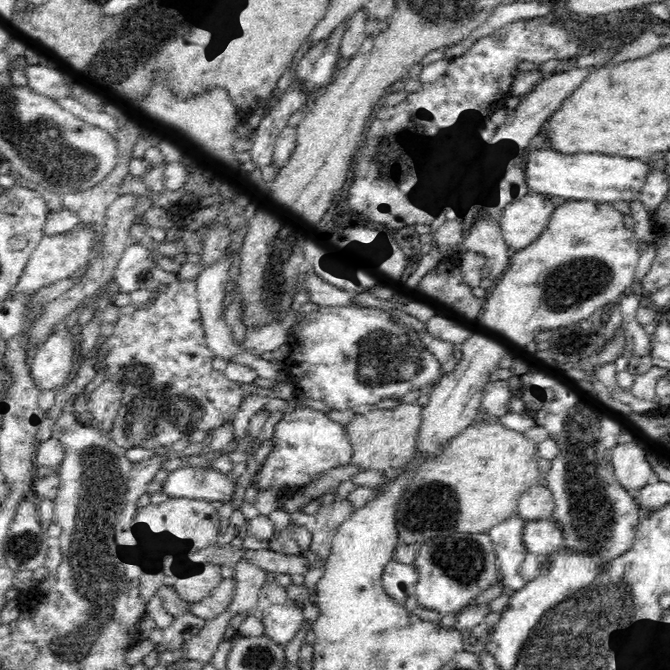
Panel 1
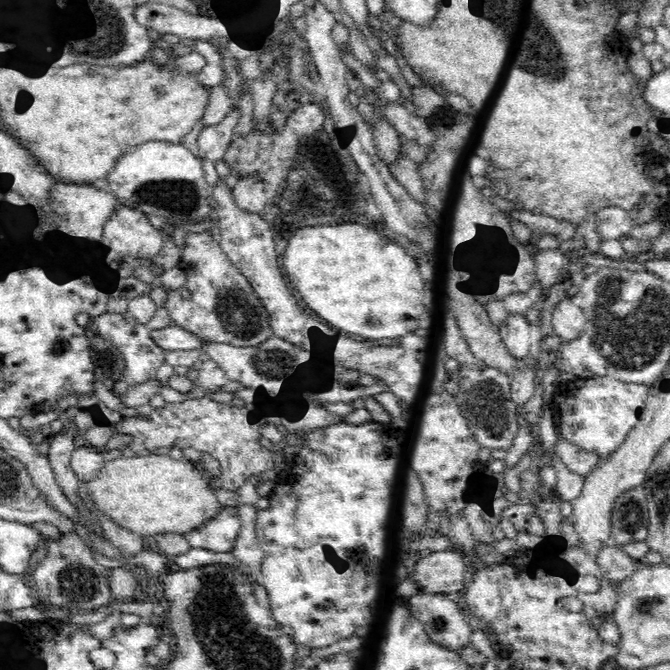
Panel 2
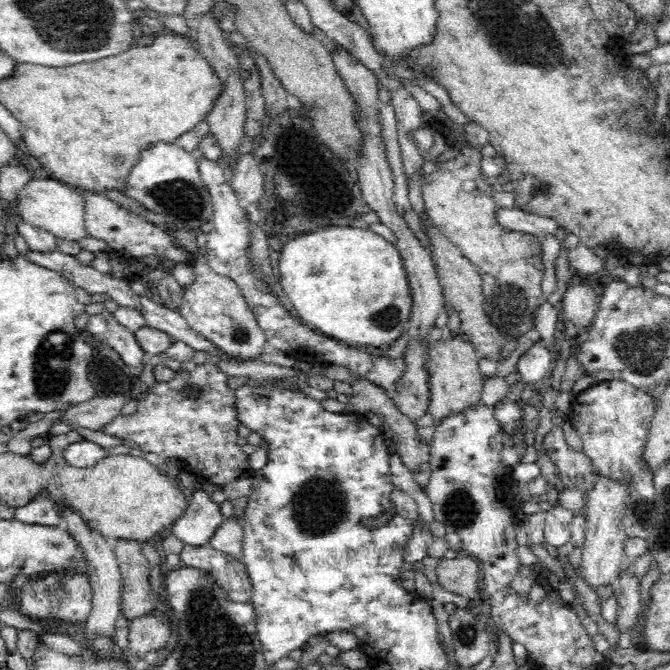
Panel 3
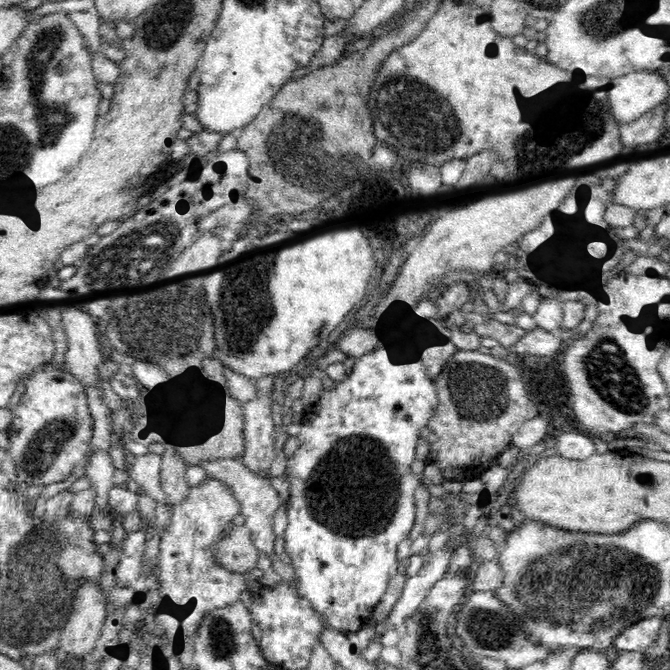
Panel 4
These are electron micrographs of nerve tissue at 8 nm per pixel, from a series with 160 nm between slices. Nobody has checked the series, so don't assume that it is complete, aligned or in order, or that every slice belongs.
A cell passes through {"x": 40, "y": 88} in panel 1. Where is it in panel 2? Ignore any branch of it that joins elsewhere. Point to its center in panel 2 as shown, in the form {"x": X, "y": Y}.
{"x": 666, "y": 92}

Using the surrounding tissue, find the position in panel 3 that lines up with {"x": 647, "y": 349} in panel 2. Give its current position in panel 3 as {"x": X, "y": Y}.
{"x": 661, "y": 353}

